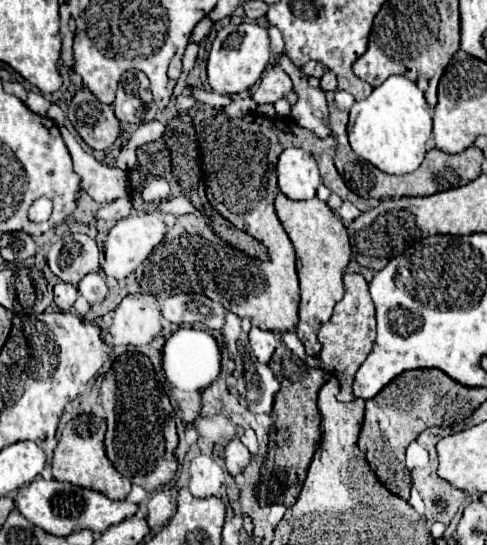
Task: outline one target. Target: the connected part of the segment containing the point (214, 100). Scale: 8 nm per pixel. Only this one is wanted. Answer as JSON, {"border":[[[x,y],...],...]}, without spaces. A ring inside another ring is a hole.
{"border":[[[192,87],[192,90],[196,101],[202,101],[202,103],[218,107],[218,109],[222,109],[222,107],[232,103],[232,97],[228,97],[228,95],[218,95],[218,93],[212,93],[212,91],[202,91],[202,89],[197,87]]]}

